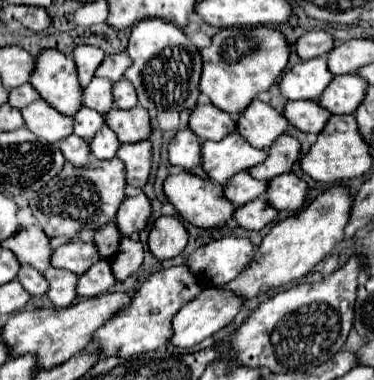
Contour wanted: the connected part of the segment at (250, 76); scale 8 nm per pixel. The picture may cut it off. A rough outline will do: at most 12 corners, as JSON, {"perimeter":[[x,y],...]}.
{"perimeter":[[229,27],[201,49],[201,93],[237,117],[281,77],[273,27]]}

